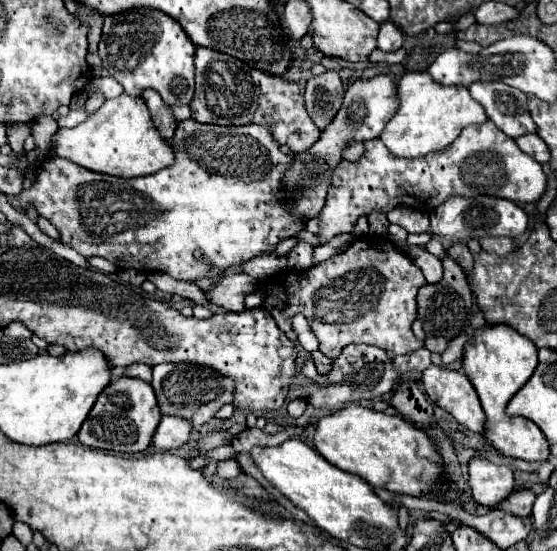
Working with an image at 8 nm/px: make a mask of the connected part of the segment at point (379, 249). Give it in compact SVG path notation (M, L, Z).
M364 237L316 267L306 271L284 269L260 281L258 293L264 295L262 307L268 307L278 327L292 341L296 339L292 317L302 313L320 341L320 351L332 359L350 343L376 345L394 355L406 355L422 347L424 343L412 333L412 323L418 317L416 293L422 285L426 285L426 279L408 255L386 239Z

